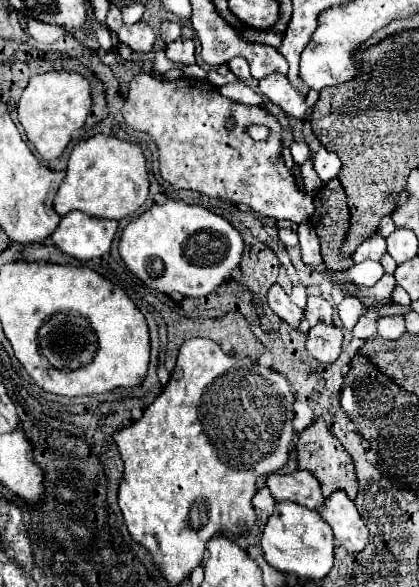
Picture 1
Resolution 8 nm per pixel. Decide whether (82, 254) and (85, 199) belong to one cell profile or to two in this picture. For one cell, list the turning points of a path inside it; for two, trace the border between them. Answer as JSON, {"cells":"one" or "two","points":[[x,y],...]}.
{"cells":"two","points":[[61,218],[69,212],[81,211],[98,219],[111,219],[118,222]]}

